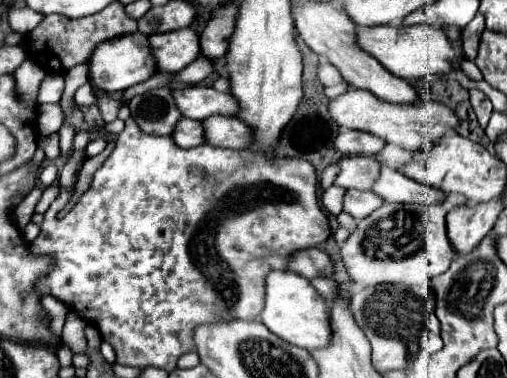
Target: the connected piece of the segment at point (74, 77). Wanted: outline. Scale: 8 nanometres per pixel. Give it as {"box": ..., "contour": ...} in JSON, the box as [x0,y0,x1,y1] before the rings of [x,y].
{"box":[61,64,89,108],"contour":[[[77,64],[71,70],[65,72],[65,92],[61,98],[61,108],[69,108],[73,102],[73,94],[77,90],[77,86],[89,82],[89,72],[87,72],[87,64]]]}

